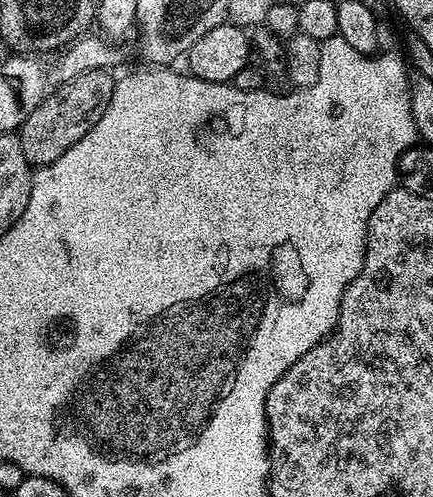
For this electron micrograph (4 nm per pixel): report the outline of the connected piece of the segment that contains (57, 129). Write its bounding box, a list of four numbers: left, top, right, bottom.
[19,68,115,166]

